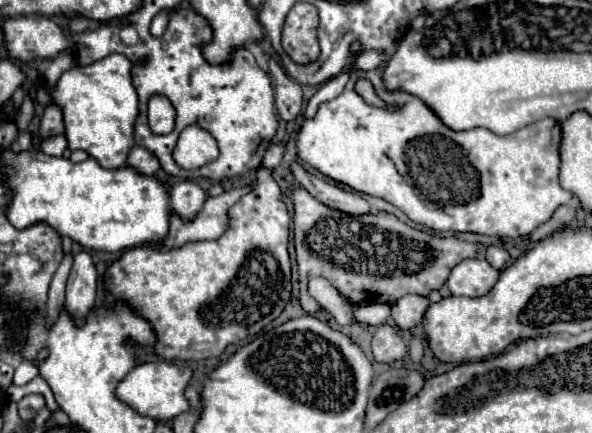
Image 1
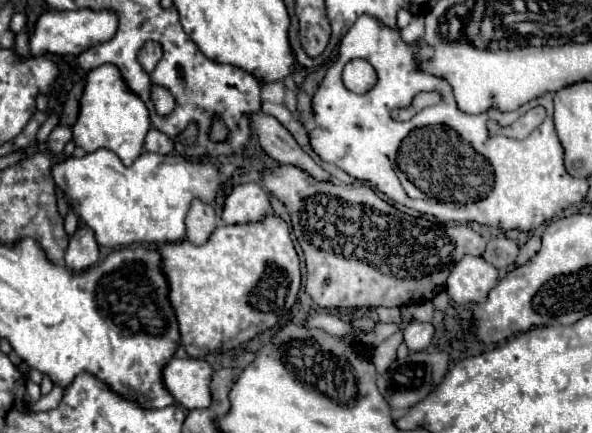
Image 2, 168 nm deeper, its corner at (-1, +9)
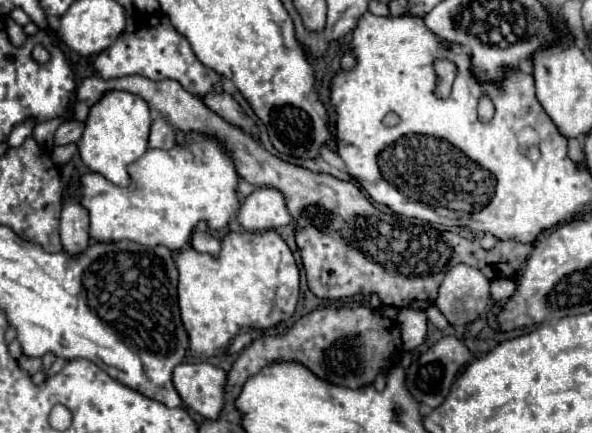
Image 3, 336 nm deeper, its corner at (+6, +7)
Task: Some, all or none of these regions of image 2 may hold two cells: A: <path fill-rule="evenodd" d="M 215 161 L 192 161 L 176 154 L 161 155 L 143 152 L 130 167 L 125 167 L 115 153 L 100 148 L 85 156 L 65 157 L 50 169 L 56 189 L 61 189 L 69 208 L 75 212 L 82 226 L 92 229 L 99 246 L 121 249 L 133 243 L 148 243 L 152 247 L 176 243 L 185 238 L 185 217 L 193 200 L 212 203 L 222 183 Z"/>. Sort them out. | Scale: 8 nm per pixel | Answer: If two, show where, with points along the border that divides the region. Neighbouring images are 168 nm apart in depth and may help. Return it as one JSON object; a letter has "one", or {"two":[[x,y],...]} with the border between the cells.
{"A":"one"}

